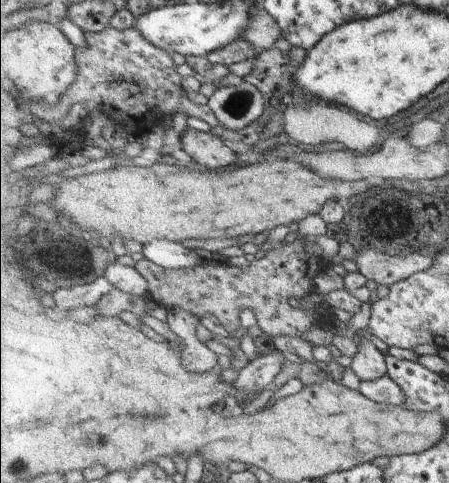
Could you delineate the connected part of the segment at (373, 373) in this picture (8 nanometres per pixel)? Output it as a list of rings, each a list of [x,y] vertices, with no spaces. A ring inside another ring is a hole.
[[[371,332],[363,336],[359,352],[353,358],[352,369],[361,381],[378,380],[389,374],[385,347]]]

